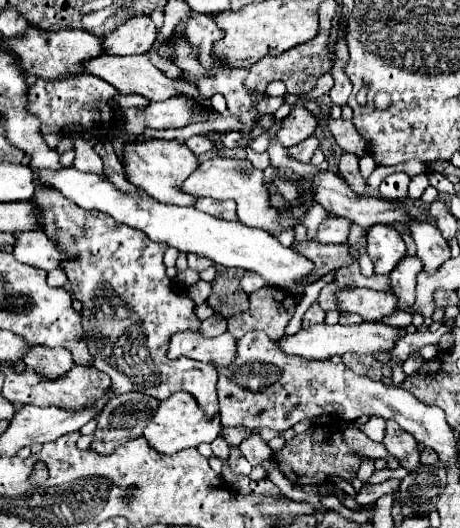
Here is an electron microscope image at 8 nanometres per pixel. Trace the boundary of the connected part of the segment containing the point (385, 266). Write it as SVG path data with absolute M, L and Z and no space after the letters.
M373 226L367 232L367 254L375 274L391 274L391 270L407 256L407 246L397 228Z

